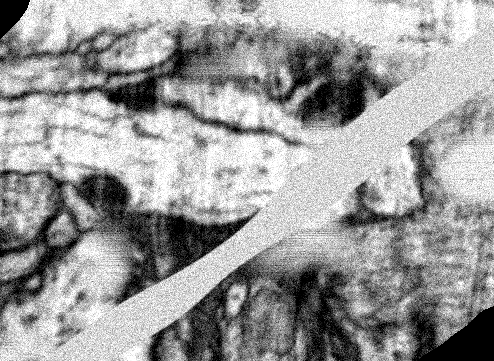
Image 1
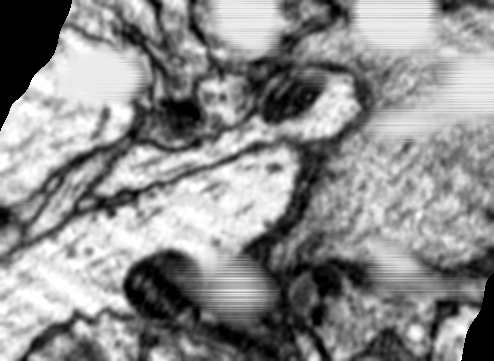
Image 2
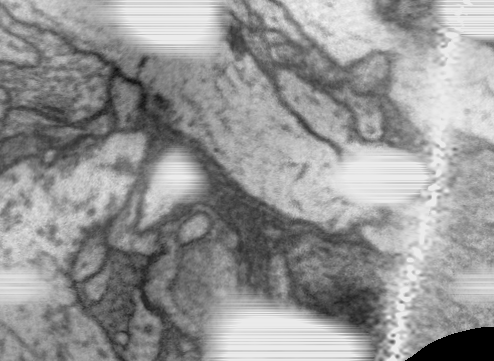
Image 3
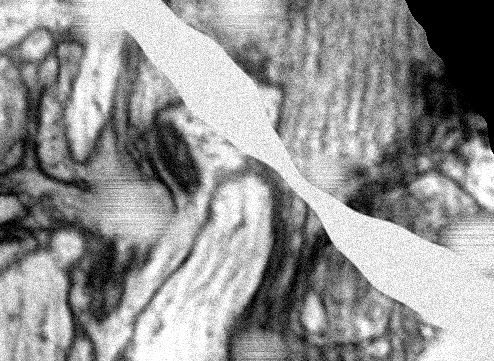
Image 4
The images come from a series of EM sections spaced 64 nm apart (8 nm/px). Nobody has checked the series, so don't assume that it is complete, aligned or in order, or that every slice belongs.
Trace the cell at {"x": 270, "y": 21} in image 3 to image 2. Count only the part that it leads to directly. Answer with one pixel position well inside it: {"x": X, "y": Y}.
{"x": 74, "y": 186}

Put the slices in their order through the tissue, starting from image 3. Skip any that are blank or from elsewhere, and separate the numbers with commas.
3, 1, 4, 2

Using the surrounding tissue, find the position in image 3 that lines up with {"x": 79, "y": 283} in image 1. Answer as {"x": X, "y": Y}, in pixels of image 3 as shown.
{"x": 86, "y": 182}

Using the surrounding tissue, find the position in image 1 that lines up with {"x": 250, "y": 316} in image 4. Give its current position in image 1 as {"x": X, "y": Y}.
{"x": 196, "y": 234}

